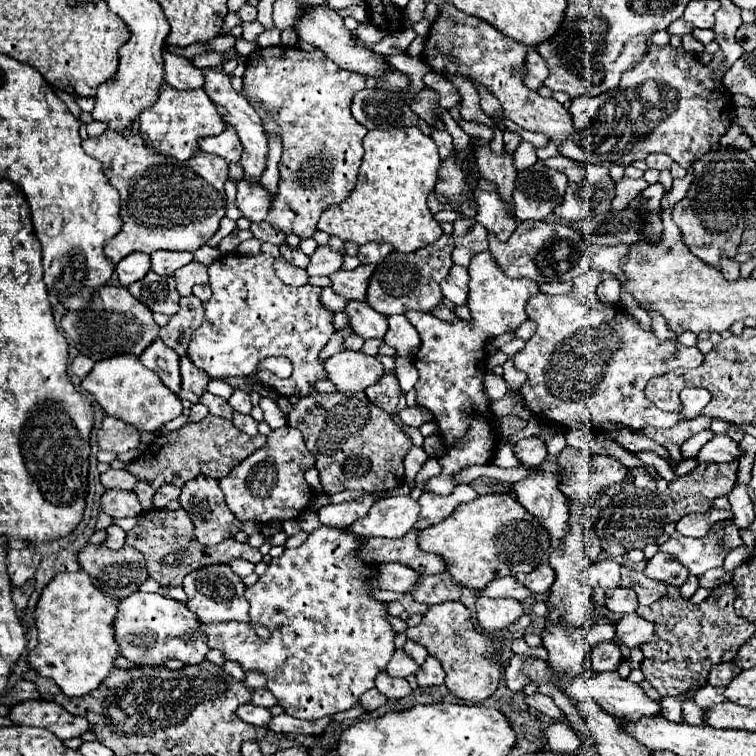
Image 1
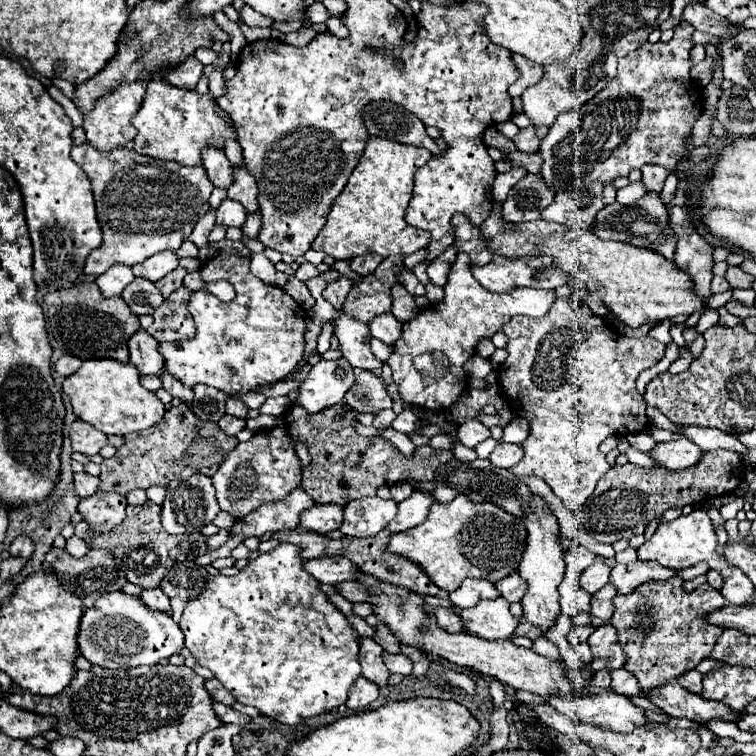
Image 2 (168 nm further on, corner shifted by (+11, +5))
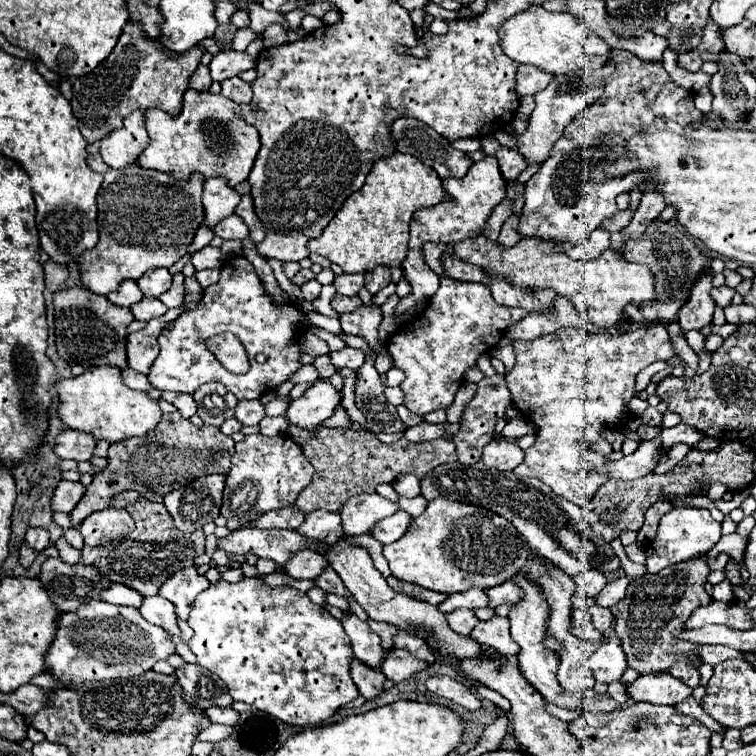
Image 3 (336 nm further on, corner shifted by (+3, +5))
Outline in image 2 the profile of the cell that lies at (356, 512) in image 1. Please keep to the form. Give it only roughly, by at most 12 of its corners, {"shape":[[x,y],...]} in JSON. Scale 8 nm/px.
{"shape":[[314,505],[300,515],[308,531],[340,529],[342,505]]}

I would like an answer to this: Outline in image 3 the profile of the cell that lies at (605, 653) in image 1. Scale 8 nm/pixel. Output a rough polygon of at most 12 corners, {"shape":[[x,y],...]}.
{"shape":[[586,609],[572,611],[572,631],[578,639],[598,643],[602,633]]}

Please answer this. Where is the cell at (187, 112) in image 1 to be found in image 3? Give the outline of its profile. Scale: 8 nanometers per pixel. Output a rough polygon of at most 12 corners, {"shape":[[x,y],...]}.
{"shape":[[224,95],[146,111],[138,165],[188,181],[246,181],[258,129]]}

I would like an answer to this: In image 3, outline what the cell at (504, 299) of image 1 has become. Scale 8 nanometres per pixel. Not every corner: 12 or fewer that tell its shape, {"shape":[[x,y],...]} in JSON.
{"shape":[[442,277],[386,345],[404,407],[448,409],[524,309]]}

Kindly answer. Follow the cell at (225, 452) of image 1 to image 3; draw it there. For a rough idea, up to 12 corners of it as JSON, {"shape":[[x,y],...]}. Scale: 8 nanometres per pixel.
{"shape":[[178,411],[110,445],[108,465],[70,513],[72,527],[112,495],[226,475],[232,437]]}

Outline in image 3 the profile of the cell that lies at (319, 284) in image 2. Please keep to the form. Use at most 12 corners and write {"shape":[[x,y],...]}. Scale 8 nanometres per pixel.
{"shape":[[342,273],[332,285],[338,293],[358,295],[364,273]]}

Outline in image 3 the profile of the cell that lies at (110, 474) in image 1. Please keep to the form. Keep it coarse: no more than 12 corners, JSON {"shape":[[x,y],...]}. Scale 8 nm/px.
{"shape":[[60,481],[52,493],[52,511],[70,513],[84,485]]}

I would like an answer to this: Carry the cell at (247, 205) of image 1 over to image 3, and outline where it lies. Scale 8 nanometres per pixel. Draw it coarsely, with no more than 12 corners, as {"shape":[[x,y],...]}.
{"shape":[[232,215],[214,227],[214,235],[246,239],[248,227]]}

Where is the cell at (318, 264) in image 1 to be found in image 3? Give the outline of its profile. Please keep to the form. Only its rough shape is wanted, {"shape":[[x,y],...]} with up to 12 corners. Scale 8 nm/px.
{"shape":[[316,279],[302,285],[304,301],[314,301],[320,295]]}

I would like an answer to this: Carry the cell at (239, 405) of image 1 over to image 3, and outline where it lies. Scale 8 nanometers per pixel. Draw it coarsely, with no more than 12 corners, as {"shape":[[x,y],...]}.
{"shape":[[238,401],[236,419],[242,425],[258,425],[264,405]]}

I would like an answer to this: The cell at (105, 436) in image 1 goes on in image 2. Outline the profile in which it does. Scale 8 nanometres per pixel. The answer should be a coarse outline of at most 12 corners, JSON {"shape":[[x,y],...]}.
{"shape":[[74,421],[74,451],[96,455],[108,445],[106,433],[84,421]]}

